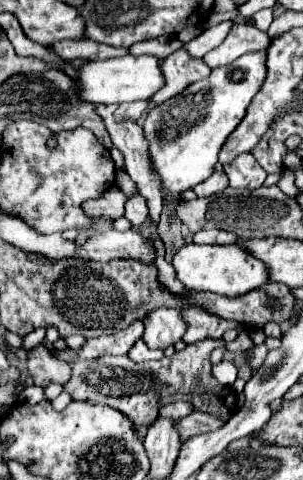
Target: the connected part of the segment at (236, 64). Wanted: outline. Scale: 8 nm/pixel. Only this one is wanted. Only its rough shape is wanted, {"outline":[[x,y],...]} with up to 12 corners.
{"outline":[[265,51],[153,105],[143,133],[161,187],[213,175],[265,79]]}

